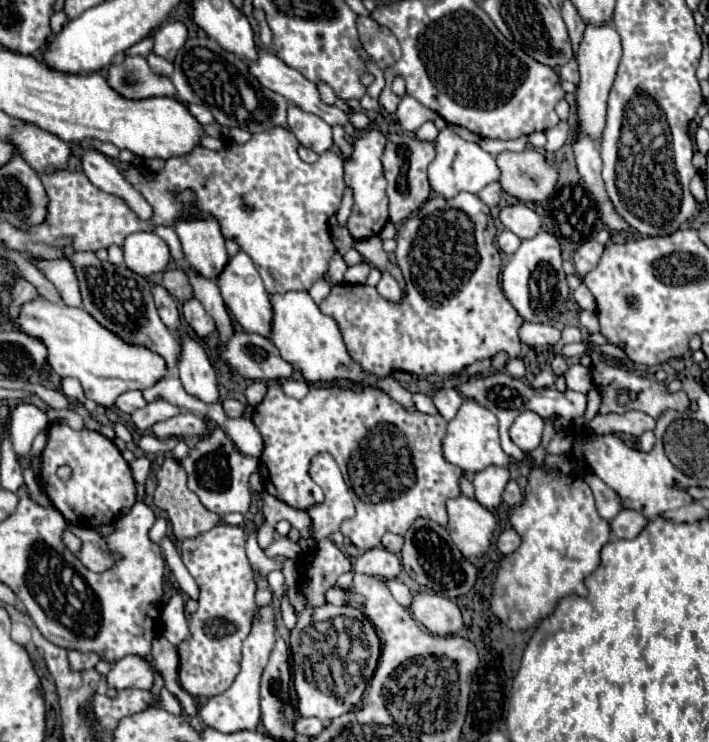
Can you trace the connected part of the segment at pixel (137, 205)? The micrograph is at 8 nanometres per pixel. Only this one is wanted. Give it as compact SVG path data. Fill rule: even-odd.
M74 143L72 155L80 157L82 169L84 169L86 177L88 177L98 189L122 197L122 199L132 207L132 211L134 211L140 219L150 219L152 207L150 207L150 205L146 203L146 199L122 177L122 173L118 171L118 167L116 167L114 163L110 163L100 151L82 149L78 143Z

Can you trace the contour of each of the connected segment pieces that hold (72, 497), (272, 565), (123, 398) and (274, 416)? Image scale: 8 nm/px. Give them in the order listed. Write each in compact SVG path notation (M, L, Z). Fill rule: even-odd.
M62 423L50 425L48 445L42 451L42 473L38 479L54 507L76 527L94 529L98 525L112 523L120 509L136 503L136 489L128 463L122 459L114 441L90 429L74 431ZM60 465L72 467L74 475L68 481L58 479L56 469Z
M250 531L250 535L248 535L246 555L248 555L250 563L252 563L252 569L256 569L260 573L270 573L274 570L280 570L286 558L284 556L274 557L274 559L266 557L266 553L256 543L256 531Z
M126 391L116 399L116 409L120 409L122 413L134 413L140 407L146 407L146 401L140 391Z
M270 383L268 393L260 405L256 405L252 415L254 425L264 437L264 451L260 457L260 477L264 483L264 489L268 491L266 483L266 461L268 461L268 479L270 485L274 485L276 491L268 491L270 495L278 497L286 505L294 509L308 509L314 503L324 501L322 489L310 479L308 467L310 459L320 453L328 451L338 461L344 481L352 489L354 503L356 503L356 517L342 523L340 531L344 537L348 537L360 553L374 549L380 545L380 539L384 533L398 533L404 535L414 519L426 517L442 527L448 523L446 515L446 501L458 497L460 491L460 477L462 469L448 463L442 455L442 439L446 437L446 421L442 415L424 415L420 411L408 413L400 403L396 403L392 397L388 397L384 391L374 387L318 387L310 385L310 391L304 399L292 399L286 397L280 383Z

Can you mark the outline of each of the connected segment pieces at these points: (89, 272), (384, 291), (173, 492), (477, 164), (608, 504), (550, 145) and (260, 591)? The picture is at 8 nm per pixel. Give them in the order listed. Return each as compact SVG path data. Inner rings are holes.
M74 253L70 261L74 263L74 269L80 281L84 311L88 311L102 327L118 335L124 343L140 345L162 355L166 361L166 369L174 373L178 365L178 355L180 355L180 341L160 321L158 311L154 307L150 283L138 273L130 271L126 265L116 267L116 265L104 263L94 253Z
M388 271L382 273L382 279L380 279L380 283L376 285L376 289L378 289L378 293L380 293L382 297L386 297L386 299L390 299L390 301L400 301L400 297L402 297L402 289L400 289L398 281L396 281Z
M166 457L164 463L160 465L160 469L156 471L156 479L158 479L158 485L156 485L156 491L154 491L154 505L158 509L166 511L166 517L168 517L168 521L172 525L172 533L174 533L174 537L178 541L198 537L198 535L202 535L202 533L206 533L212 527L216 527L216 525L222 523L220 515L208 511L200 503L198 495L194 495L194 491L190 491L186 487L186 471L182 471L182 465L176 459Z
M450 127L440 131L438 139L434 141L434 147L436 147L436 159L428 165L428 181L432 191L436 195L442 195L444 199L452 199L462 191L476 195L480 189L484 189L488 183L498 181L500 177L494 157L486 153L478 143L470 143L458 137Z
M594 473L584 477L586 483L592 487L594 497L596 497L596 507L600 517L604 519L614 519L614 515L618 515L624 507L622 507L622 499L618 497L618 493L614 489L610 489L606 483L602 483L602 479L598 479Z
M560 121L556 127L548 129L548 131L546 131L548 143L546 143L546 147L544 147L544 149L546 149L548 153L558 151L558 149L566 143L566 139L568 139L568 131L570 131L570 127L568 127L568 123L566 123L566 121Z
M256 583L256 607L266 607L266 603L272 603L272 591L270 587L262 587L262 583Z

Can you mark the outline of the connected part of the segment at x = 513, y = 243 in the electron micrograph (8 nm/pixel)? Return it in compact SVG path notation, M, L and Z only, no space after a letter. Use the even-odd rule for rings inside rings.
M502 231L500 235L498 235L498 247L500 247L500 251L504 251L506 255L512 255L518 247L520 247L520 237L516 237L512 231Z

